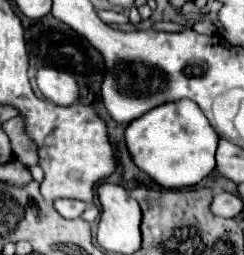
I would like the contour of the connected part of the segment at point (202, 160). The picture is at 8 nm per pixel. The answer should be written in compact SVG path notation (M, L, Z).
M176 100L152 108L144 116L132 120L126 128L126 146L140 170L164 188L194 186L206 178L214 166L214 154L220 136L210 126L198 104L192 100Z

